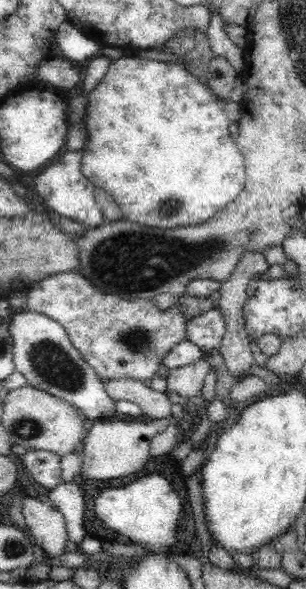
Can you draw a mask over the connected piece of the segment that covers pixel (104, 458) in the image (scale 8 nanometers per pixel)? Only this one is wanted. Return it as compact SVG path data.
M170 416L160 420L153 419L149 423L122 424L119 420L113 418L89 423L82 445L82 462L79 475L83 479L102 482L138 472L144 466L144 463L148 462L148 450L150 450L150 441L153 436L157 432L168 429L171 423L177 424L173 420L173 416Z

